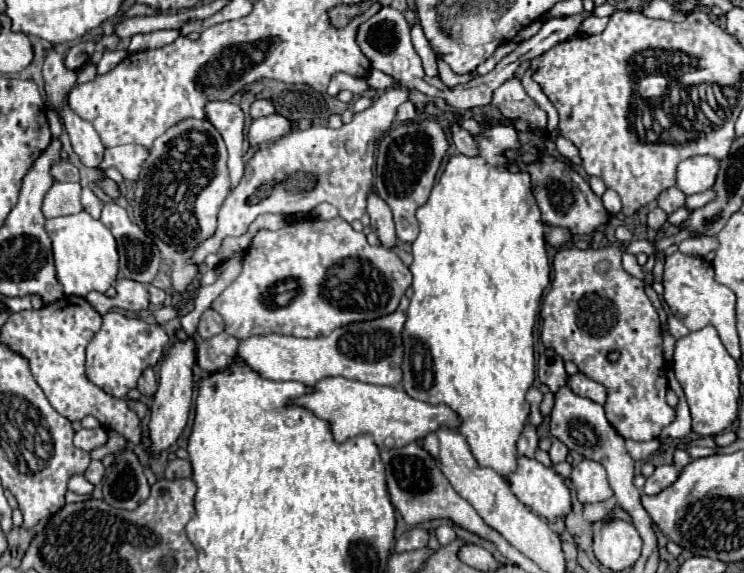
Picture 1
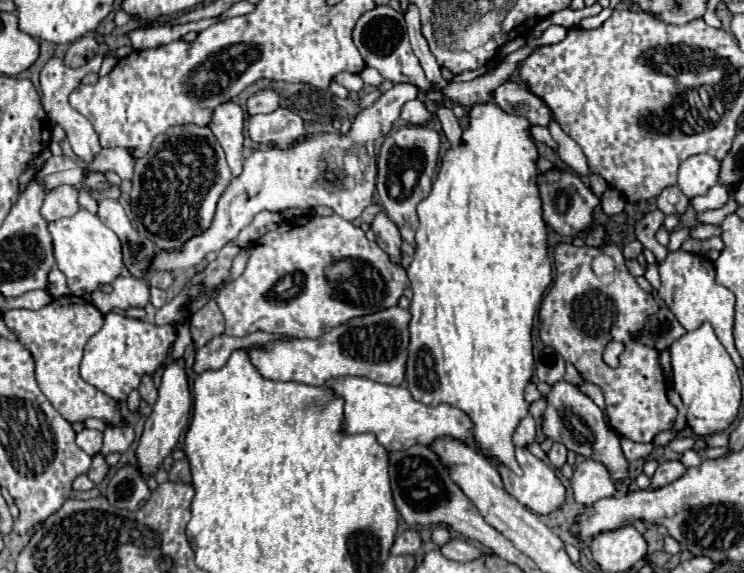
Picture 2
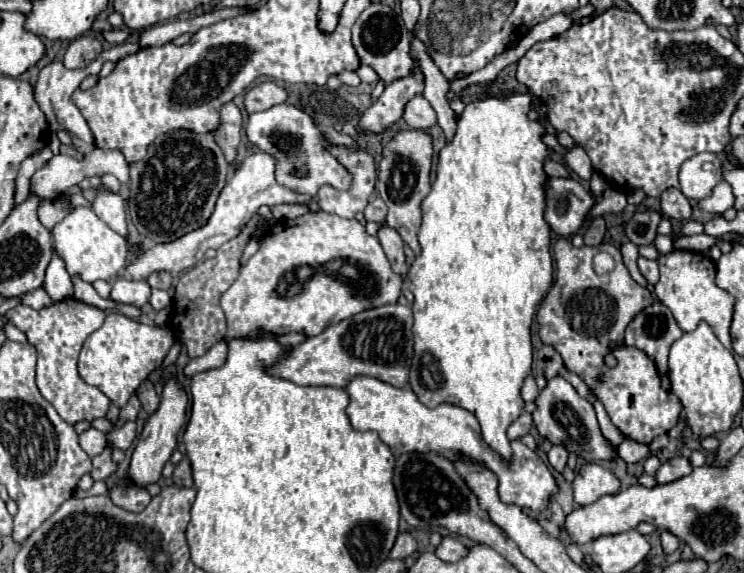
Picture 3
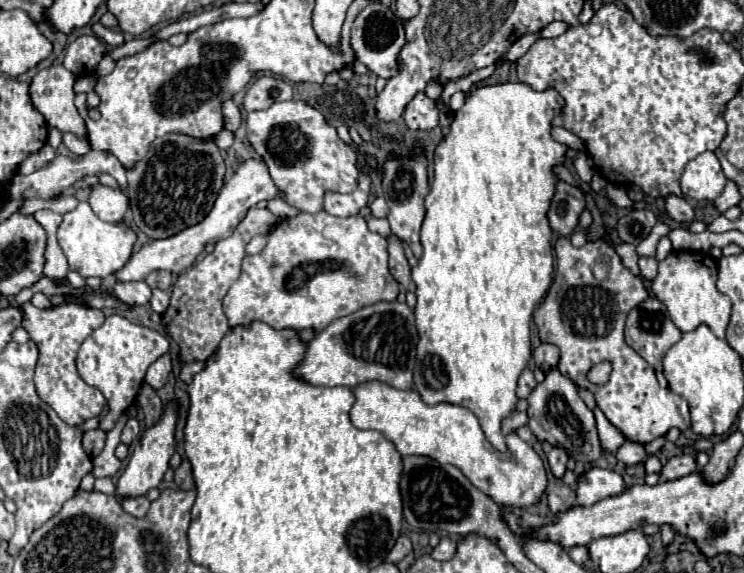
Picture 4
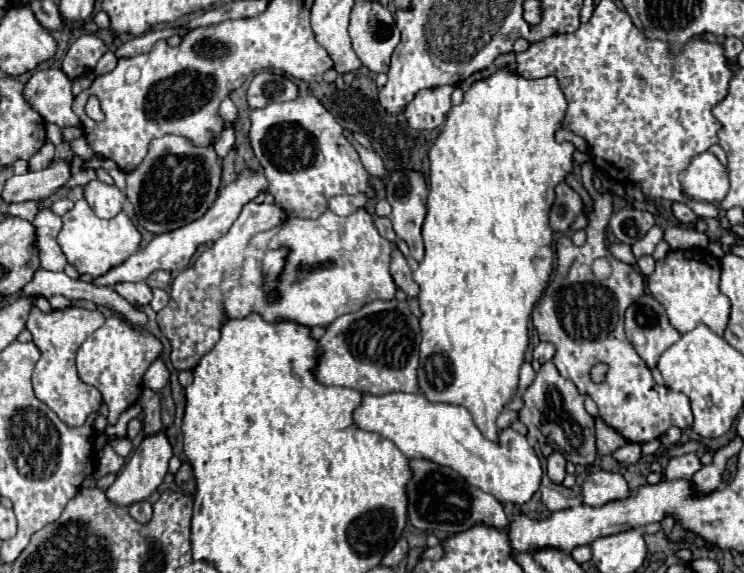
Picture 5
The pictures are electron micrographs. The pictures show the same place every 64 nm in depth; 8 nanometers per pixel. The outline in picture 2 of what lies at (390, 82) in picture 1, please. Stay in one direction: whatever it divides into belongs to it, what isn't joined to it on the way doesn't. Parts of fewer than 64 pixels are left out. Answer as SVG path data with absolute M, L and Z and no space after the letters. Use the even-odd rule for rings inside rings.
M364 68L362 72L360 72L360 78L366 82L366 84L370 84L370 86L380 86L380 84L384 84L384 78L380 76L380 72L378 70L374 70L374 68Z

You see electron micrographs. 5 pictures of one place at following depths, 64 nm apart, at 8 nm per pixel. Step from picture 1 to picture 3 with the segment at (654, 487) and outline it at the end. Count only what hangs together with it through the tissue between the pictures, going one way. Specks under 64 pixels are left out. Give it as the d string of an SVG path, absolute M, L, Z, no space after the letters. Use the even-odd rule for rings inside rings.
M676 456L672 460L666 460L658 472L656 472L656 484L668 484L668 482L674 482L686 474L692 472L692 466L688 462L688 458L684 456Z

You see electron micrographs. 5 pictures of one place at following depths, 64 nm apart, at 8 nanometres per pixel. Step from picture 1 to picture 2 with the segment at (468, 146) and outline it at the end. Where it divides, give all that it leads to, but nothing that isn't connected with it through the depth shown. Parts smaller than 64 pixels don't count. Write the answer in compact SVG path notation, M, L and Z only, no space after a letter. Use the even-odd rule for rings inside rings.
M440 108L440 110L438 110L438 116L440 116L444 134L446 134L446 138L450 140L450 144L452 144L452 146L462 144L462 128L460 128L460 124L458 124L454 112L452 112L450 108Z

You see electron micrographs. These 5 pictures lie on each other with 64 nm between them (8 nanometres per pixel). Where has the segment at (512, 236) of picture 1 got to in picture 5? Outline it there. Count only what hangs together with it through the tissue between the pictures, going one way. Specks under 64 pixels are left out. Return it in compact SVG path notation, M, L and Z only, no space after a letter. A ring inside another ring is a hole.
M498 70L486 80L480 80L470 86L470 90L464 94L464 102L460 106L454 106L448 116L446 124L434 142L430 150L430 187L428 194L428 214L422 226L422 238L424 238L424 260L420 262L418 270L414 270L414 282L420 286L418 302L420 302L420 330L422 330L422 342L420 342L420 366L418 366L418 386L424 392L424 396L430 402L448 402L464 406L472 416L480 432L496 442L498 440L498 426L496 418L504 410L504 406L512 400L512 394L518 386L518 372L524 362L524 354L528 348L528 324L534 304L540 300L544 288L548 286L552 264L554 264L554 250L552 250L552 228L548 224L548 210L554 202L554 188L558 182L564 180L564 176L572 170L572 154L574 146L570 142L556 142L554 132L560 128L560 122L566 112L566 98L558 86L556 78L544 78L544 80L526 80L510 70Z

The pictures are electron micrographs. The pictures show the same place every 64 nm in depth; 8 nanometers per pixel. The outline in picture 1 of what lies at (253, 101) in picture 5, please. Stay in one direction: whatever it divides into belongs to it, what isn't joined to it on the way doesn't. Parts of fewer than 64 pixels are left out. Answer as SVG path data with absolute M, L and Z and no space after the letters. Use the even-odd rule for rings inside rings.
M256 100L250 108L250 114L252 118L260 118L260 116L270 116L274 114L274 106L270 100Z

